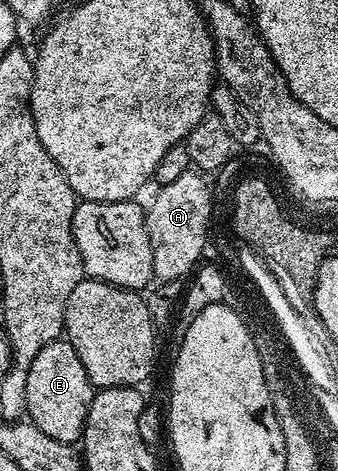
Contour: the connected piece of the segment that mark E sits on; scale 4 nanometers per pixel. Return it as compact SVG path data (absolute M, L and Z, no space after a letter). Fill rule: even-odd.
M67 338L42 346L42 350L38 350L38 358L30 362L30 374L26 374L26 416L38 426L38 430L50 434L50 438L75 445L84 435L84 423L93 395L94 389L86 374L86 366L82 366L82 358L78 358Z

